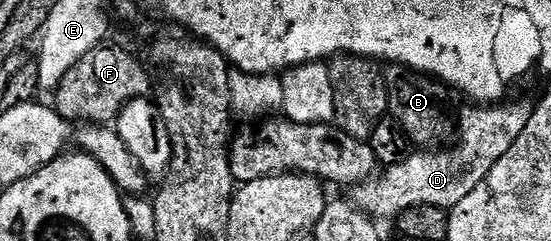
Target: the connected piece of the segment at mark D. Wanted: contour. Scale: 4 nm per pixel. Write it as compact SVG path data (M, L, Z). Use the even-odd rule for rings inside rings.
M519 101L516 105L475 103L457 117L457 144L446 151L415 151L401 165L382 170L370 183L354 186L353 201L358 208L372 218L398 218L400 213L413 207L432 205L448 211L454 209L465 195L473 195L487 178L489 171L497 167L501 155L517 143L521 131L531 118L532 102Z

